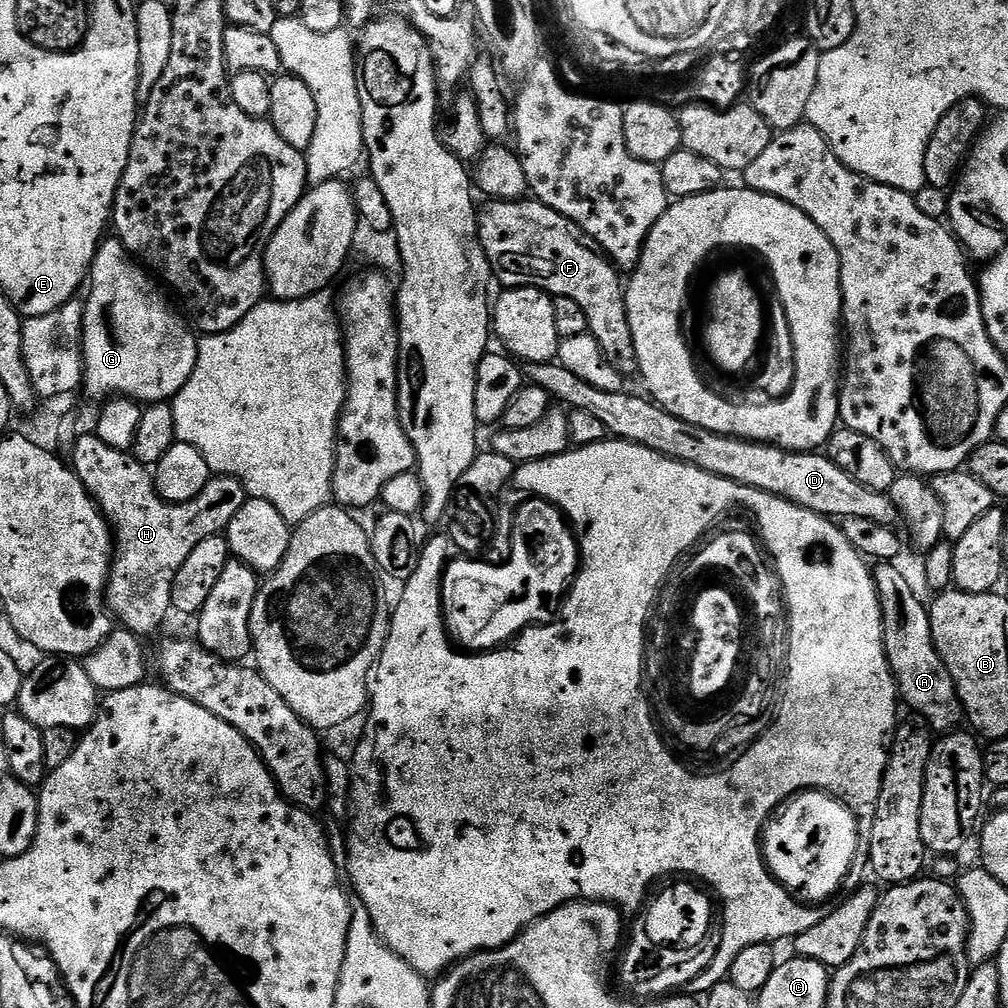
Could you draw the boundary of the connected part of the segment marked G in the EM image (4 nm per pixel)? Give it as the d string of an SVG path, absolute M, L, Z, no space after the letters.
M119 238L101 240L92 263L90 287L87 289L88 300L83 301L82 388L90 395L104 396L103 398L128 397L147 406L171 401L172 397L178 394L178 390L186 386L198 358L198 336L190 327L189 321L168 305L168 300L160 293L159 287L161 288L161 285L133 259Z

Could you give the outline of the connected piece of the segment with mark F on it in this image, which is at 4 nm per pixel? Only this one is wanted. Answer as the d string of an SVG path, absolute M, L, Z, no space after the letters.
M525 198L522 200L492 200L485 208L483 205L478 212L478 231L482 250L492 267L495 283L504 284L500 286L505 289L537 288L547 292L553 298L561 296L578 302L578 306L582 306L586 314L588 335L594 338L594 342L598 342L606 362L610 362L610 366L614 366L614 370L620 376L631 378L637 375L634 334L630 334L628 307L624 301L626 292L622 287L622 280L620 284L621 273L580 227L540 200Z

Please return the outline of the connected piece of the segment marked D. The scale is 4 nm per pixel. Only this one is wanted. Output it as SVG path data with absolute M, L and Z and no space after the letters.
M558 362L528 364L526 376L531 383L542 386L553 401L569 409L587 410L591 416L597 417L617 440L641 444L646 446L646 450L654 450L671 460L718 474L718 478L730 478L730 482L741 488L762 490L766 494L786 498L806 510L814 510L814 514L819 516L840 522L846 518L870 518L870 522L878 522L887 528L897 523L898 513L887 492L875 492L862 486L862 482L846 474L846 470L838 467L827 454L816 450L788 452L777 444L758 444L755 440L740 440L737 436L702 430L702 426L694 426L670 414L647 395L631 396L628 390L598 390L596 386L582 382L578 374L570 374L570 370Z

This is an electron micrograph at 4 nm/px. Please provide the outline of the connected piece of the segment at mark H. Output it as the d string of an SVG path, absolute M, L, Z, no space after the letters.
M95 434L80 436L76 445L72 448L72 460L70 467L76 476L86 486L86 490L92 495L92 500L103 512L111 531L114 533L115 548L114 559L108 574L108 587L106 589L106 603L111 615L117 621L120 620L125 629L135 632L141 638L147 638L151 632L160 628L160 623L167 618L172 607L172 583L182 570L182 562L190 558L190 550L198 546L211 536L219 536L227 529L228 524L242 510L246 493L241 484L232 476L213 475L207 486L194 498L185 504L170 504L156 493L156 482L153 473L143 464L139 464L128 452L114 450L114 446L106 446L102 438Z

